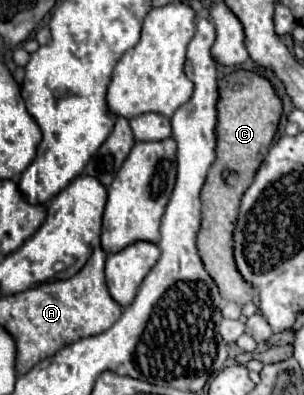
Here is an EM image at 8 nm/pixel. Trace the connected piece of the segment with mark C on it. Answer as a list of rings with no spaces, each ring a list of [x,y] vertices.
[[[234,70],[232,74],[228,74],[226,78],[220,80],[220,100],[218,100],[218,156],[214,162],[214,168],[218,170],[210,170],[206,184],[202,188],[202,228],[198,232],[198,252],[202,256],[202,262],[206,266],[206,270],[210,272],[210,276],[214,278],[214,282],[218,284],[222,298],[226,300],[234,300],[238,304],[246,304],[254,298],[254,286],[250,282],[246,282],[242,278],[242,274],[236,268],[234,262],[234,228],[236,228],[236,220],[238,220],[238,210],[240,210],[240,200],[246,192],[246,188],[250,186],[250,182],[254,180],[260,164],[264,162],[274,134],[278,130],[278,122],[282,116],[282,100],[276,94],[272,82],[264,76],[260,76],[258,72],[252,70]]]

